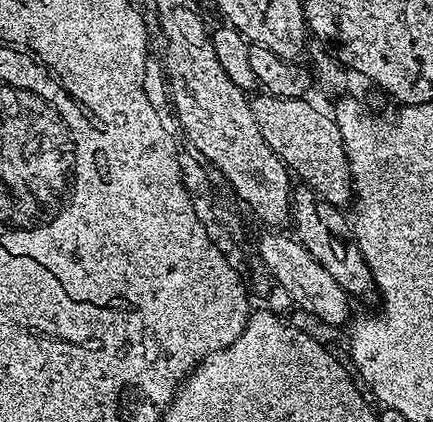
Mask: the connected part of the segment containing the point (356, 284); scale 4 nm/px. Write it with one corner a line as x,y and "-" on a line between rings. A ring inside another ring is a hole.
299,186
292,191
290,223
295,224
294,239
305,250
309,250
309,254
313,254
313,258
317,258
325,270
329,270
329,278
334,278
348,297
367,296
376,291
375,279
355,240
352,221
348,217
346,220
343,215
344,209
334,208
311,188

